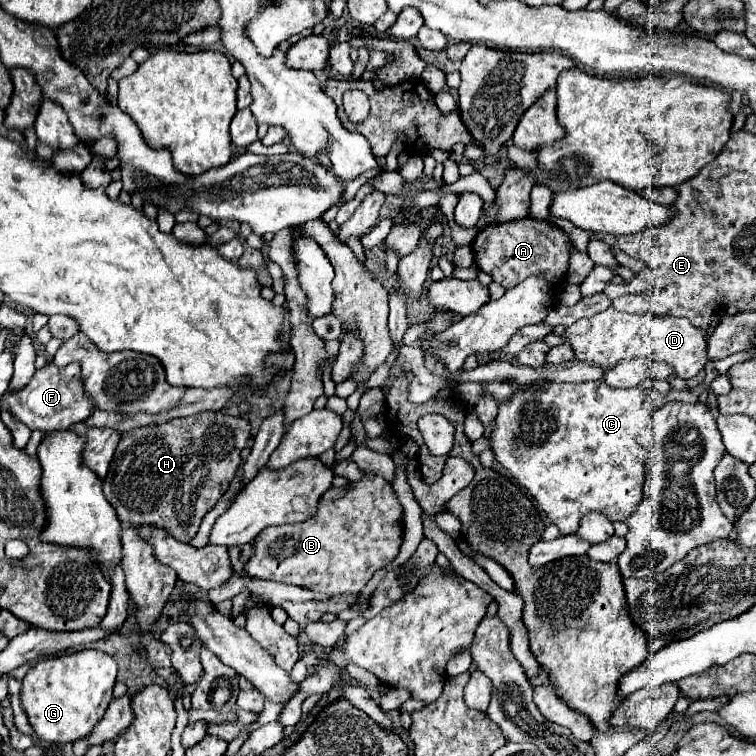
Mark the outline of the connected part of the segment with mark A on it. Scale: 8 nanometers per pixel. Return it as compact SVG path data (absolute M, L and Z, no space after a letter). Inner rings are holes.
M518 219L510 223L496 223L482 229L472 243L472 253L478 267L494 277L504 289L516 287L530 275L546 275L550 281L562 281L568 271L570 239L556 225L540 219Z

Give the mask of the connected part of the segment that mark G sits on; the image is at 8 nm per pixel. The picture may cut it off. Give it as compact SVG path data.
M98 649L64 653L58 657L40 659L22 679L20 705L28 715L28 723L36 735L52 745L64 745L86 737L102 719L112 701L116 681L116 661Z

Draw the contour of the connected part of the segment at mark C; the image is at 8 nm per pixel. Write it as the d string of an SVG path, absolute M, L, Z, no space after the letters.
M588 381L588 383L548 383L542 385L536 391L528 391L528 389L518 389L510 399L502 401L498 405L498 415L494 419L494 427L490 433L490 445L494 449L494 457L496 461L508 469L518 485L522 489L528 491L529 498L535 506L542 511L545 516L560 527L562 535L570 535L578 531L578 523L582 519L582 515L590 513L590 511L598 511L598 513L606 513L606 517L610 521L624 521L632 511L634 505L638 505L638 501L642 499L642 485L644 485L644 463L646 463L646 453L652 447L652 415L654 415L656 407L648 397L646 389L640 387L632 387L632 389L612 389L608 387L604 381Z

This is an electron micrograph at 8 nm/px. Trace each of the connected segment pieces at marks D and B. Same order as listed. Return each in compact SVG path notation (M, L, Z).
M608 307L594 317L586 317L570 325L564 333L566 341L574 347L576 359L588 365L610 369L620 361L646 357L650 361L662 361L674 369L680 379L692 379L708 363L706 335L700 333L690 321L682 317L654 315L654 313L626 313Z
M364 471L364 479L360 481L348 481L348 491L334 501L318 501L318 511L308 521L296 523L296 525L282 525L282 527L266 527L258 541L252 559L246 563L246 571L250 577L266 579L266 581L278 581L278 583L290 583L298 585L302 589L320 591L320 593L358 593L364 589L364 585L370 581L370 577L392 563L400 551L402 545L402 533L404 533L404 509L388 481L384 481L380 475Z

